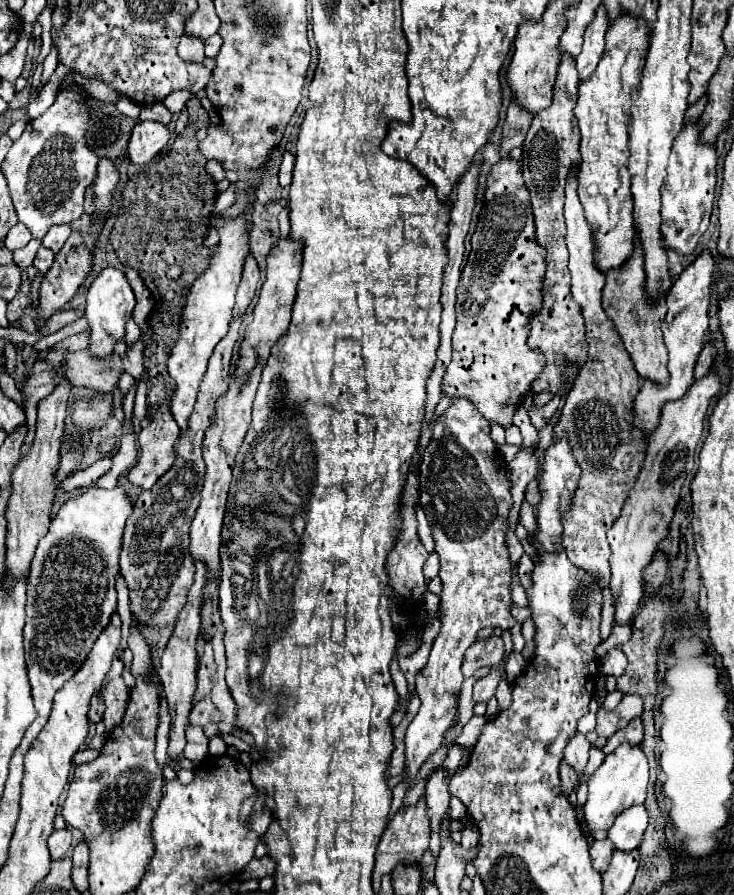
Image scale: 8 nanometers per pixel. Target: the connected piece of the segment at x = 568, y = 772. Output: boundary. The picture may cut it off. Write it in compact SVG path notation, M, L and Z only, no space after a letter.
M561 762L559 778L561 778L561 792L563 792L565 796L569 796L569 794L573 792L573 784L575 784L575 780L577 780L577 776L575 776L573 768L571 768L571 766L567 766L565 762Z

